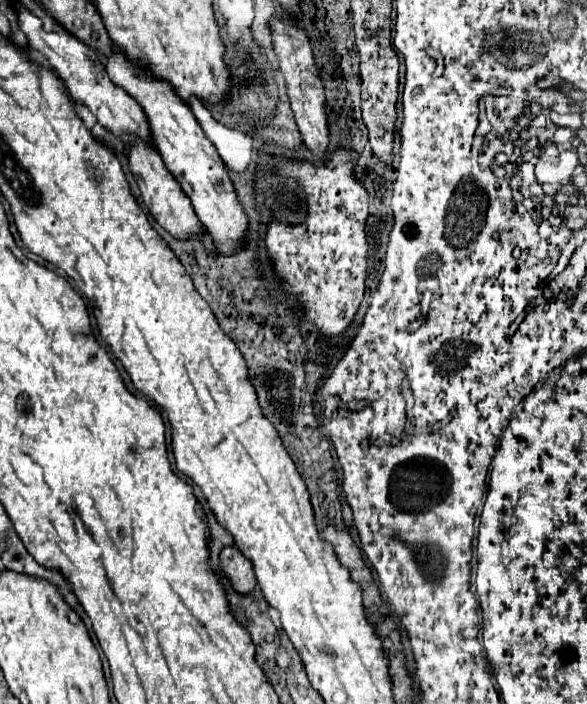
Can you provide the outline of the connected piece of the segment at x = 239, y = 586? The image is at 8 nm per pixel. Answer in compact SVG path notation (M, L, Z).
M225 547L219 555L219 561L221 561L221 569L223 569L229 585L239 595L249 595L257 581L255 581L251 563L241 555L241 551L235 547Z

